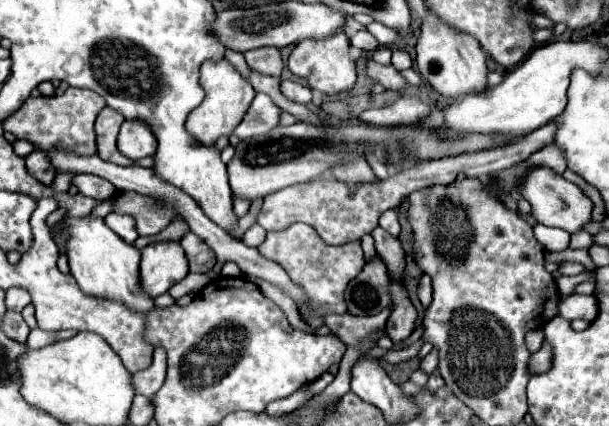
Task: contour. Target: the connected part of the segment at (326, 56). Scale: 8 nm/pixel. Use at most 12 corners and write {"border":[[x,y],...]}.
{"border":[[345,32],[303,40],[289,70],[337,96],[357,80]]}

